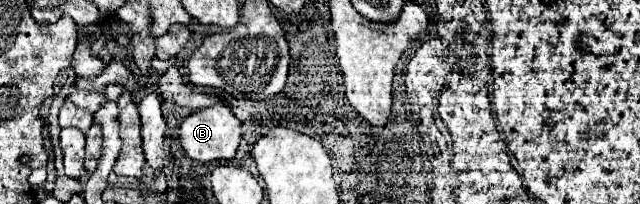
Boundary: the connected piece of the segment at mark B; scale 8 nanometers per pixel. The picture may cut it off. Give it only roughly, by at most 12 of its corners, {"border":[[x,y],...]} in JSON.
{"border":[[223,101],[179,127],[185,153],[199,163],[229,161],[241,121]]}

